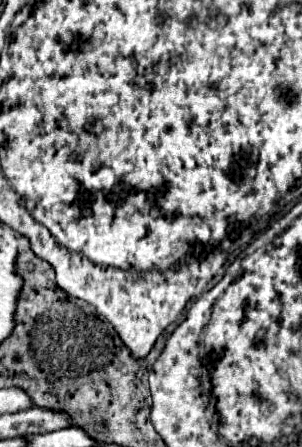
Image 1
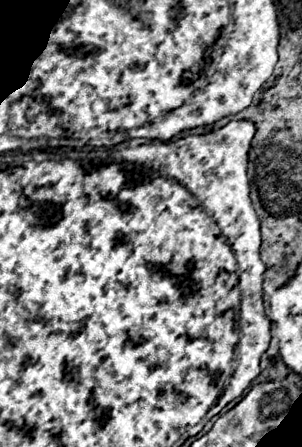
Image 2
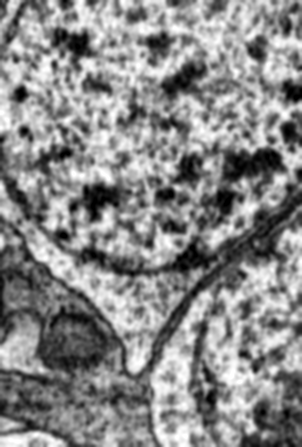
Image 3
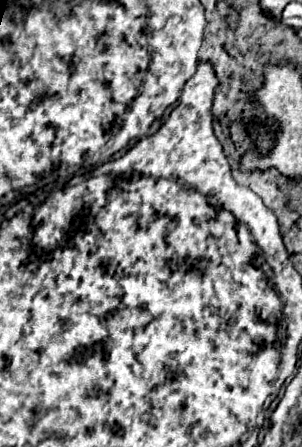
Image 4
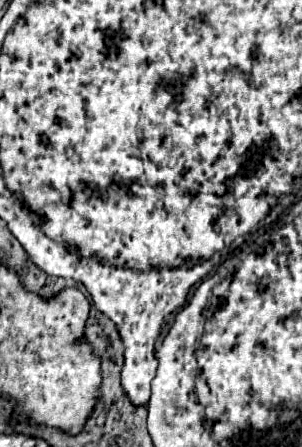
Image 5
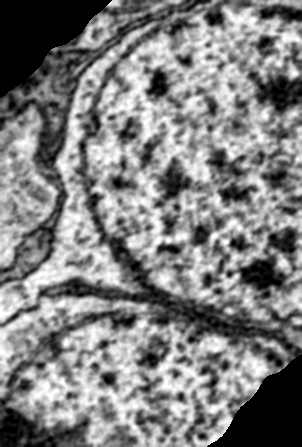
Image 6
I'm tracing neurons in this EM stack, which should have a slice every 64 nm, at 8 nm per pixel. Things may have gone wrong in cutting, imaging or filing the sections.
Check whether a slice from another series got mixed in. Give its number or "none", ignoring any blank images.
none

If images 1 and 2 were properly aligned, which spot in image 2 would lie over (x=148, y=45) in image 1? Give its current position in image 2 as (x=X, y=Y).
(x=43, y=366)

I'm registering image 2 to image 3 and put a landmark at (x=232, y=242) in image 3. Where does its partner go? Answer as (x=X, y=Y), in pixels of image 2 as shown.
(x=99, y=159)

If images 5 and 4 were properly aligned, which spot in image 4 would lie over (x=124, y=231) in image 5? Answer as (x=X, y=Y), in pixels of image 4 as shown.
(x=179, y=223)

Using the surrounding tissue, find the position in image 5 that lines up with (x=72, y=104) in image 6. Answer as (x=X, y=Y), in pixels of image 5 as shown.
(x=8, y=224)

